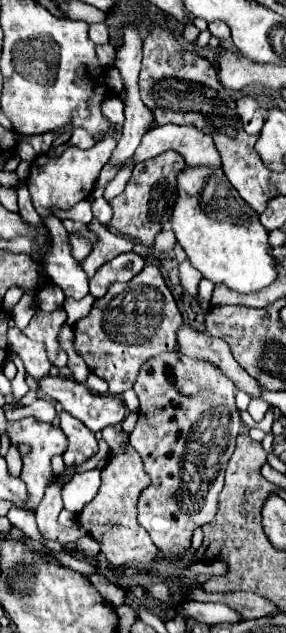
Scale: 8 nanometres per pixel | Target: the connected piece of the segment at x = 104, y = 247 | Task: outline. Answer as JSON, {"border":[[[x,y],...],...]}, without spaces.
{"border":[[[96,219],[90,223],[90,229],[98,235],[98,243],[94,243],[92,253],[82,261],[82,269],[86,271],[88,279],[96,273],[96,269],[100,269],[100,265],[104,265],[106,261],[112,261],[116,255],[132,251],[134,249],[134,241],[114,235],[106,225],[98,223]]]}

